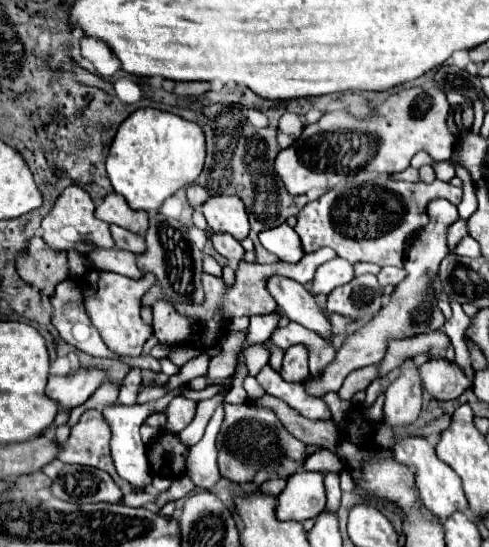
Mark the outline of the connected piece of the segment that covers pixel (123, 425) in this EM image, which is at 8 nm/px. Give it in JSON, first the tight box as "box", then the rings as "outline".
{"box":[103,386,181,488],"outline":[[[181,386],[174,389],[161,400],[155,400],[155,402],[147,402],[143,406],[123,406],[119,402],[115,402],[113,406],[107,406],[103,410],[103,416],[105,420],[109,422],[111,426],[111,432],[113,432],[113,438],[111,438],[111,454],[113,454],[113,462],[115,462],[115,468],[117,468],[117,474],[127,480],[129,484],[137,486],[137,488],[145,488],[151,484],[153,476],[151,472],[147,472],[147,458],[145,458],[145,444],[139,436],[139,426],[145,422],[145,418],[151,414],[151,412],[163,412],[163,404],[167,404],[167,400],[172,400],[175,396],[180,394]]]}

